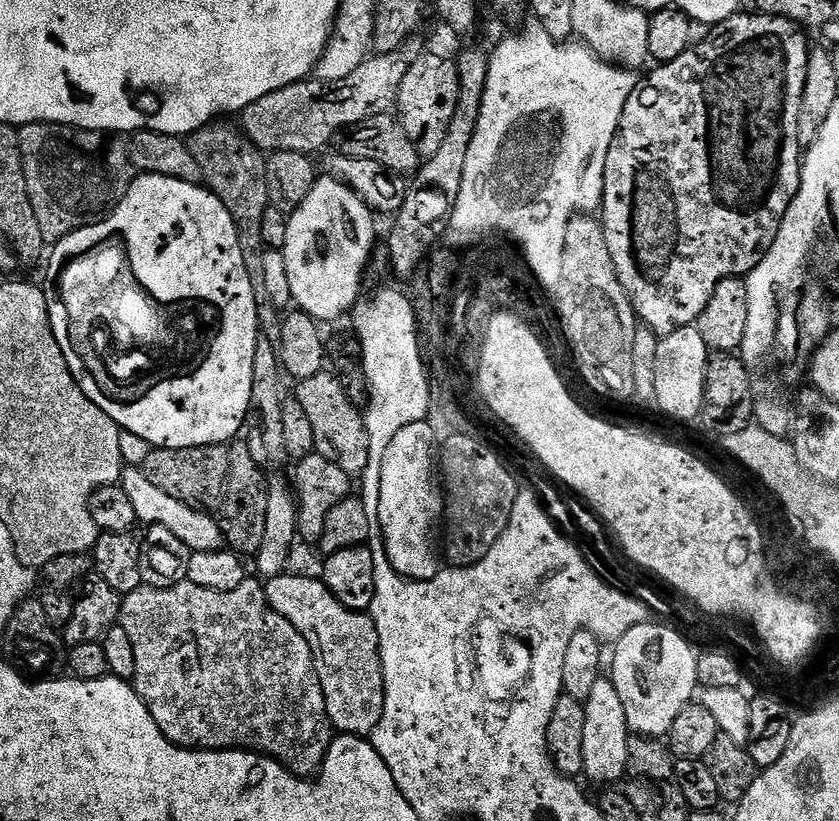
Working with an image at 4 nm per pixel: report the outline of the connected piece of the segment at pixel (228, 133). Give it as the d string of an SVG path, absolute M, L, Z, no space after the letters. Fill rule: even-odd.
M213 122L199 128L187 137L186 143L194 162L202 169L202 178L209 192L213 192L230 210L234 226L238 230L238 242L242 246L242 258L246 262L246 274L250 274L250 286L254 290L256 317L260 324L261 337L272 344L279 345L282 336L281 311L273 304L265 283L263 254L266 247L262 236L263 215L269 208L268 187L266 186L265 153L261 152L239 127L231 128L224 122Z

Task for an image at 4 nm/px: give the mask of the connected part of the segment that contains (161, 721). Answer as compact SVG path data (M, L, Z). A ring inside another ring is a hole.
M245 578L242 586L225 592L206 590L202 586L194 586L187 582L175 584L169 588L142 586L131 592L129 596L123 597L120 601L118 627L126 630L126 635L134 646L134 666L136 667L134 687L136 693L144 700L144 705L150 710L154 722L158 722L158 730L162 730L164 737L180 748L258 752L262 756L269 756L271 760L278 761L282 767L296 776L312 778L324 767L328 747L332 745L334 739L332 720L328 717L326 698L322 694L322 682L318 678L314 654L306 638L302 638L302 634L298 634L298 630L294 630L294 626L290 626L290 622L286 622L286 618L282 618L278 610L271 608L268 599L264 597L264 584L259 579L256 580Z

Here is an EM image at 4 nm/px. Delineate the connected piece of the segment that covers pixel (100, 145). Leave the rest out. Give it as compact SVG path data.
M25 124L18 135L30 206L34 206L34 218L38 218L38 230L42 230L45 242L61 240L74 234L74 230L105 220L132 185L134 169L125 141L115 135L72 128L68 124Z

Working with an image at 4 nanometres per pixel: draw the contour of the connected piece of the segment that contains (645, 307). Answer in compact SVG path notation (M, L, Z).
M745 10L737 11L735 16L726 18L721 24L715 25L711 29L712 32L704 41L693 43L679 56L674 58L668 64L660 64L648 76L648 81L639 85L638 91L632 92L630 98L626 102L626 110L622 112L622 122L620 128L616 131L614 142L610 146L610 154L606 154L606 170L604 171L604 199L602 201L602 223L604 225L604 233L606 234L606 246L610 249L610 258L614 258L614 270L618 274L618 278L622 282L622 286L626 290L626 294L630 298L630 302L634 306L639 323L643 327L648 328L651 332L655 332L657 336L663 338L674 334L678 328L687 328L695 325L696 319L702 314L702 310L706 310L706 302L710 302L710 298L714 295L714 286L718 282L722 282L731 276L747 277L749 272L754 270L754 266L758 266L758 262L762 262L764 255L770 250L770 246L774 246L774 238L778 238L778 226L782 226L782 218L786 214L786 210L790 206L790 202L794 202L794 194L798 194L800 189L800 166L802 163L802 145L798 138L798 114L802 106L802 94L806 90L806 74L808 73L808 54L810 51L810 43L804 37L805 29L799 23L788 20L782 16L760 15L757 12L749 12Z

